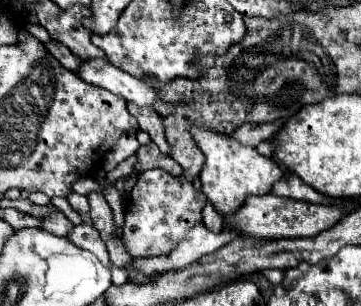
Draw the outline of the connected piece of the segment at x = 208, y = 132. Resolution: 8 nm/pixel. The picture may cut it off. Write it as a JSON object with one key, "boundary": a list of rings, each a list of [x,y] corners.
{"boundary":[[[193,126],[191,134],[205,154],[205,164],[201,170],[203,194],[221,214],[233,214],[249,194],[269,194],[273,182],[283,178],[283,172],[273,158],[261,156],[253,146],[241,146],[241,142],[229,134],[221,134],[205,126]]]}

